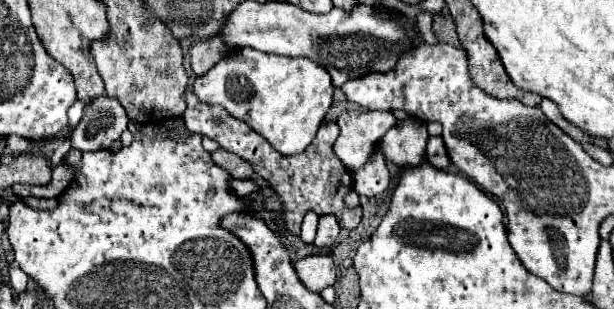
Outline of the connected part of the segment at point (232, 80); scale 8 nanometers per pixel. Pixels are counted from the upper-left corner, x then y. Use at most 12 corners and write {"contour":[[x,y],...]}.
{"contour":[[242,48],[194,80],[294,156],[332,106],[308,58]]}

